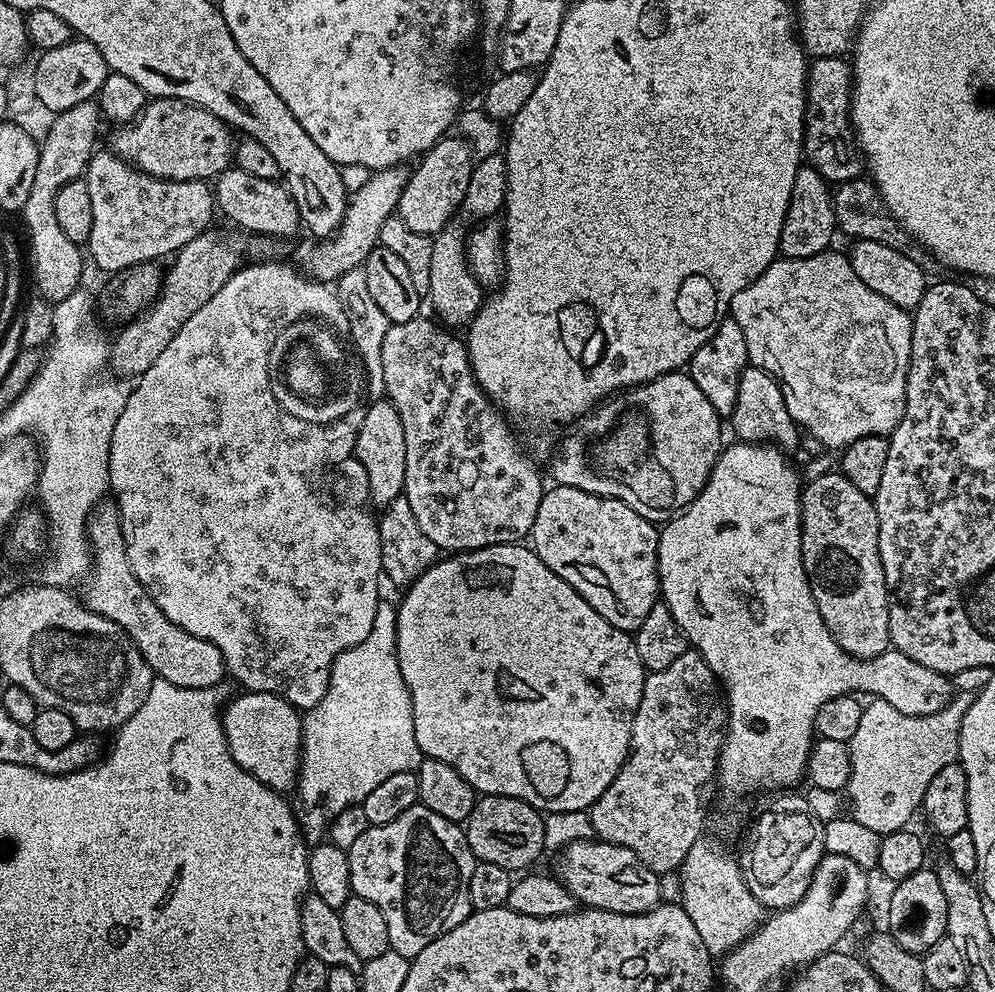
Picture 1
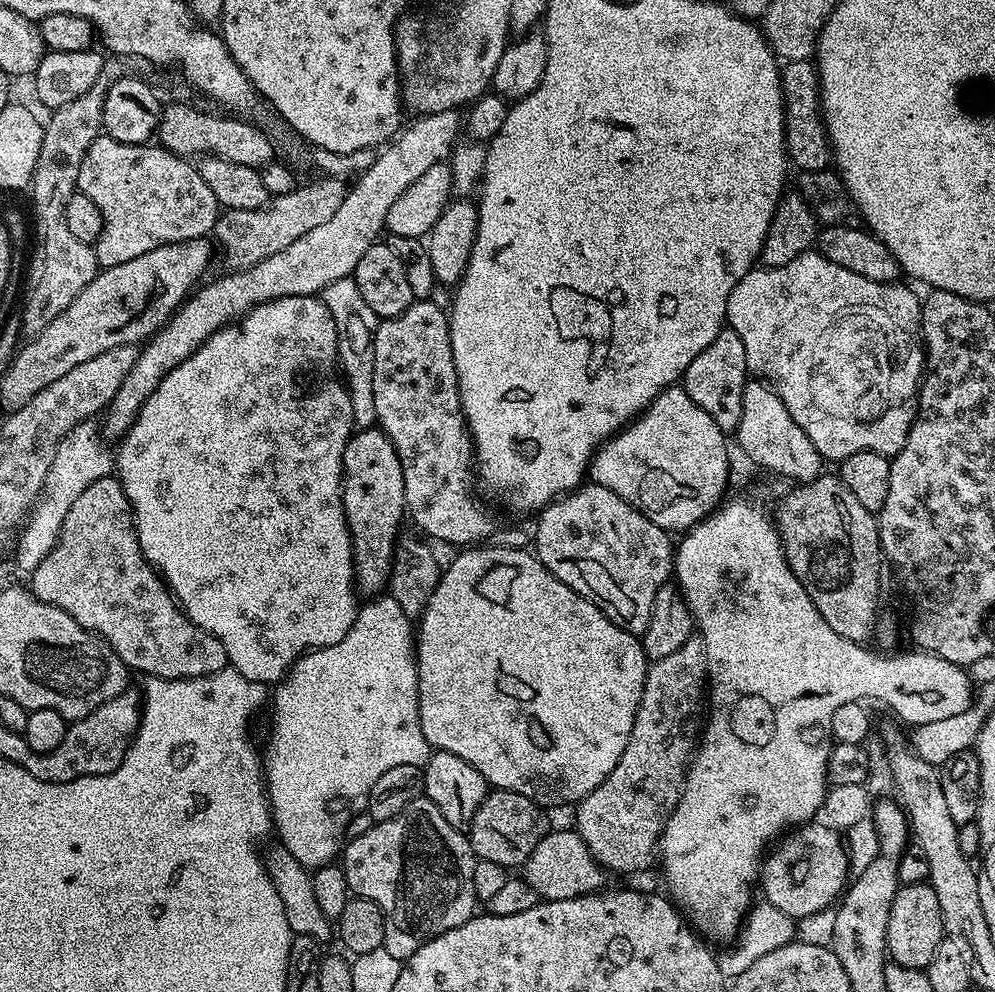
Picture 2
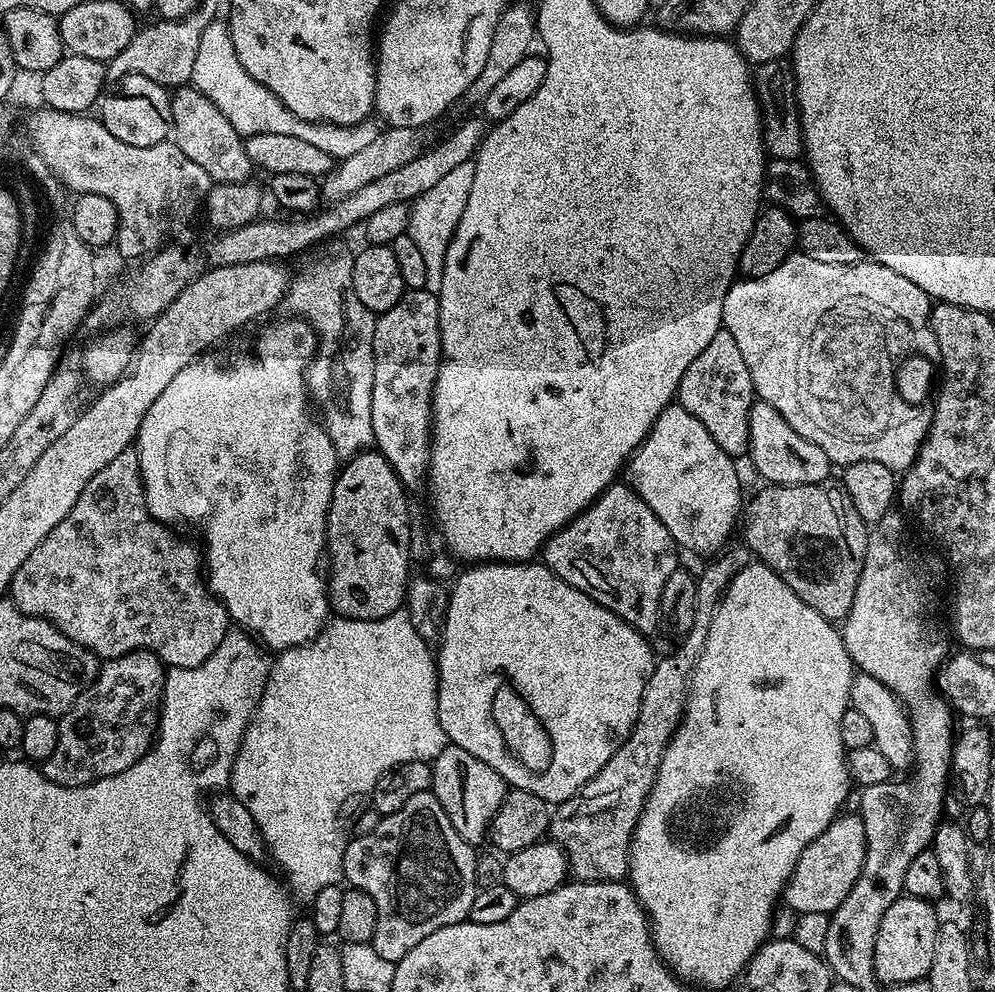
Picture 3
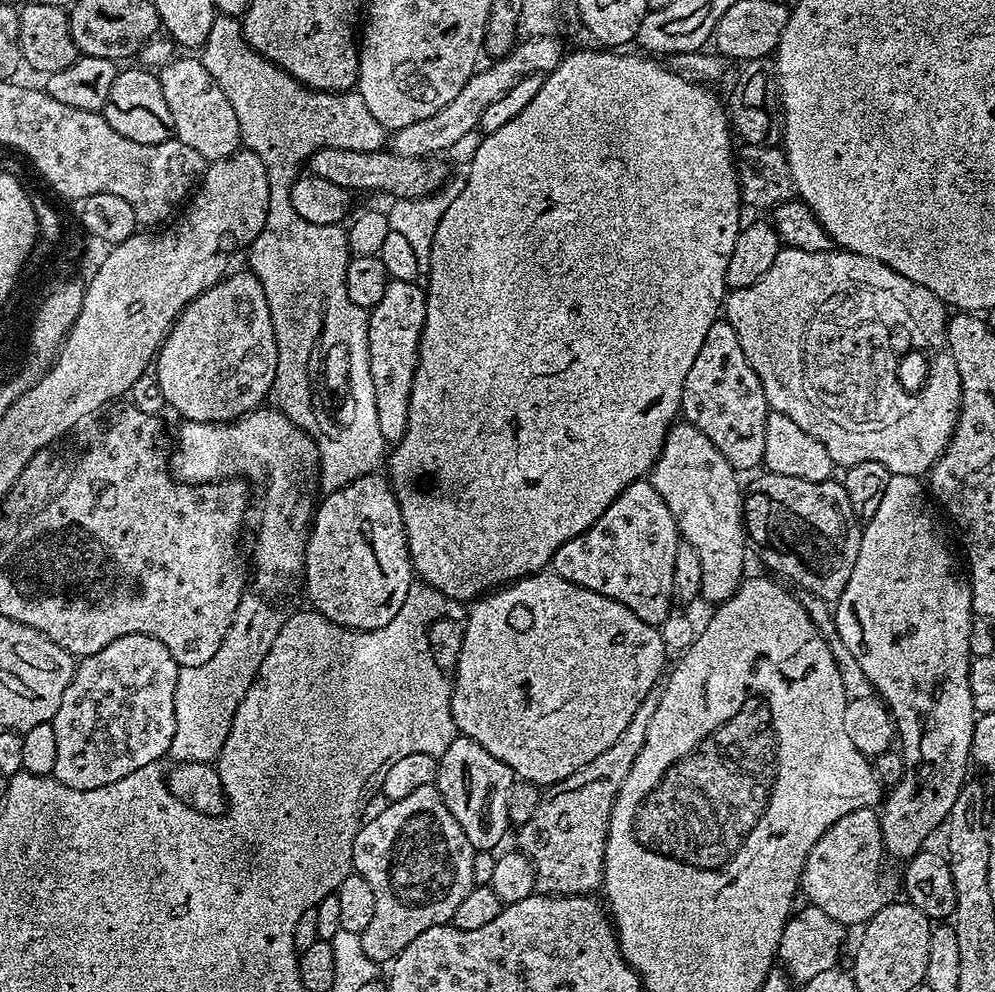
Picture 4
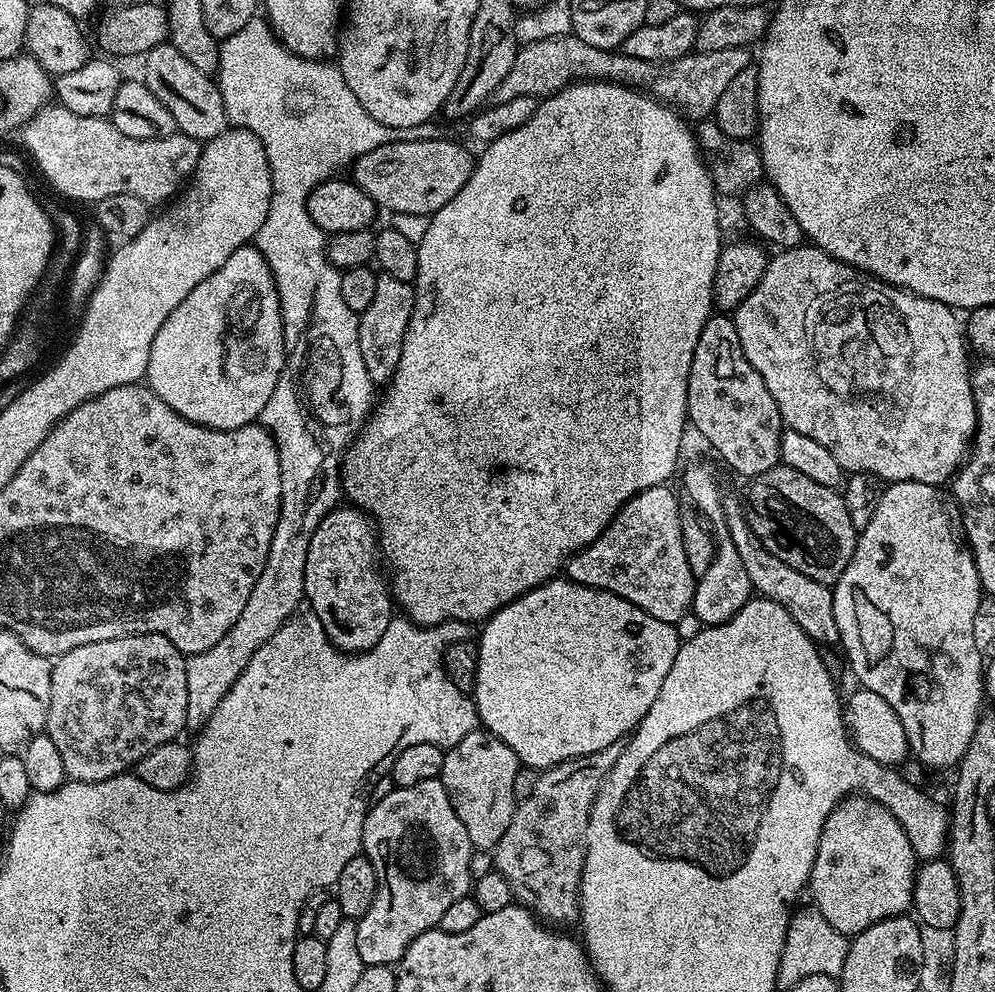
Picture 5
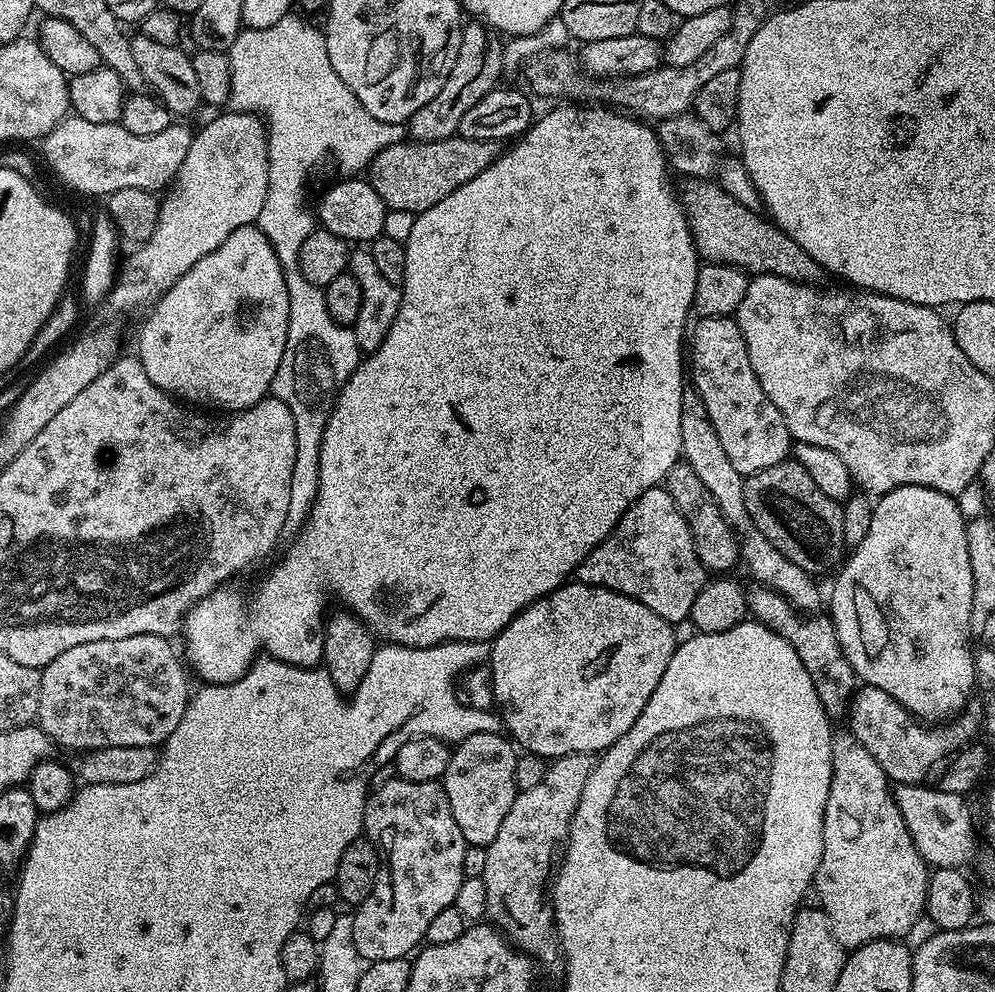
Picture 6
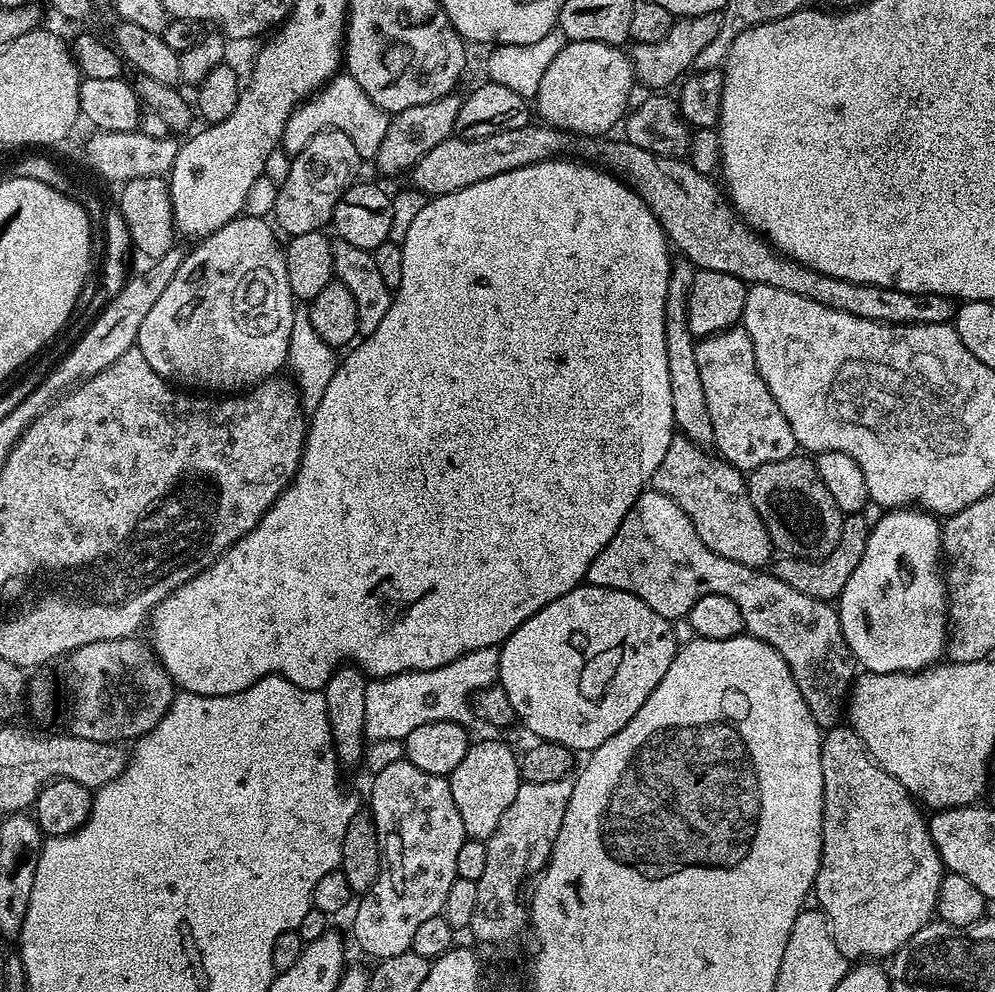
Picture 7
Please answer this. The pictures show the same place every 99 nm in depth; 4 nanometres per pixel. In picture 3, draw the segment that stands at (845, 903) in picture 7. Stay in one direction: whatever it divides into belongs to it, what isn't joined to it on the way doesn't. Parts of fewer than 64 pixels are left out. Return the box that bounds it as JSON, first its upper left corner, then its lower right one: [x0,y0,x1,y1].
[782,814,864,913]

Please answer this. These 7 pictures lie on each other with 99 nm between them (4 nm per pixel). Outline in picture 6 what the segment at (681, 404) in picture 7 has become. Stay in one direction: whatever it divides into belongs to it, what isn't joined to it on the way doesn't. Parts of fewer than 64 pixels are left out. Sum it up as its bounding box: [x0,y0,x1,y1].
[680,390,820,614]

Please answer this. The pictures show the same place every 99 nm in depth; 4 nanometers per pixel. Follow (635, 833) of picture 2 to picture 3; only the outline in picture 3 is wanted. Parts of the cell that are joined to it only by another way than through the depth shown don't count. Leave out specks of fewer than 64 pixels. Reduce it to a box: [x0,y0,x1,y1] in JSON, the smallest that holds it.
[551,547,749,881]

